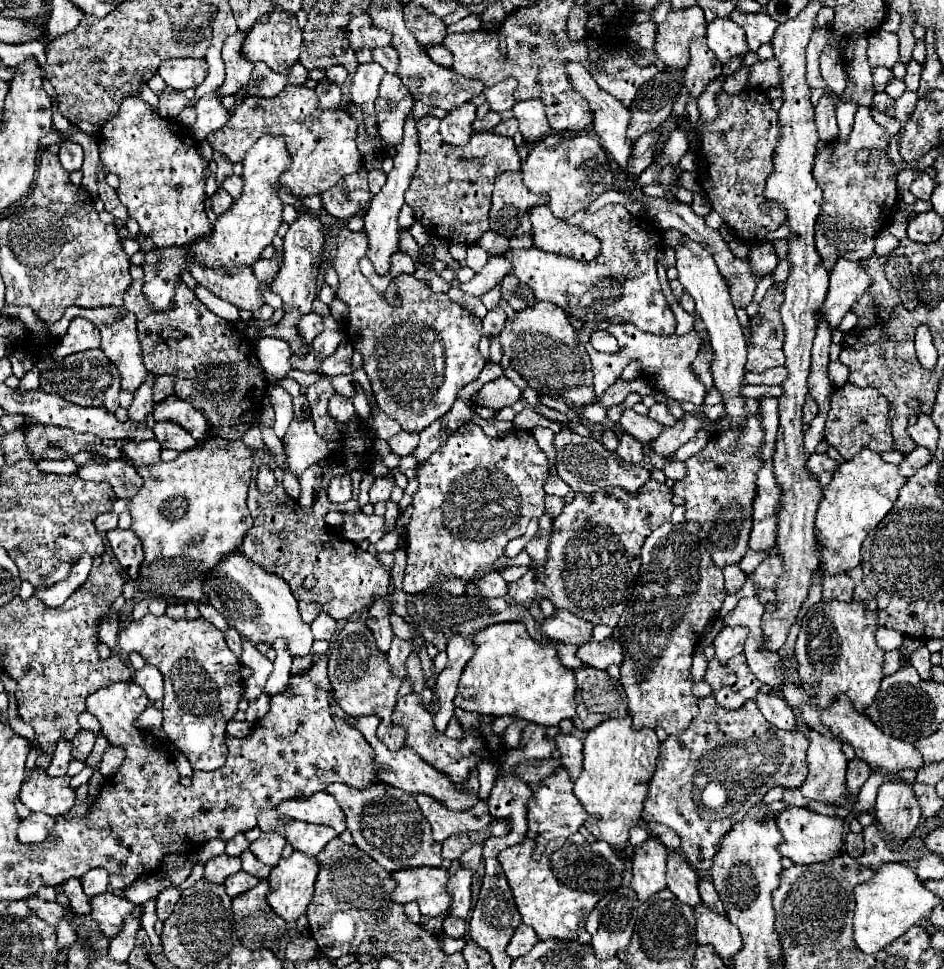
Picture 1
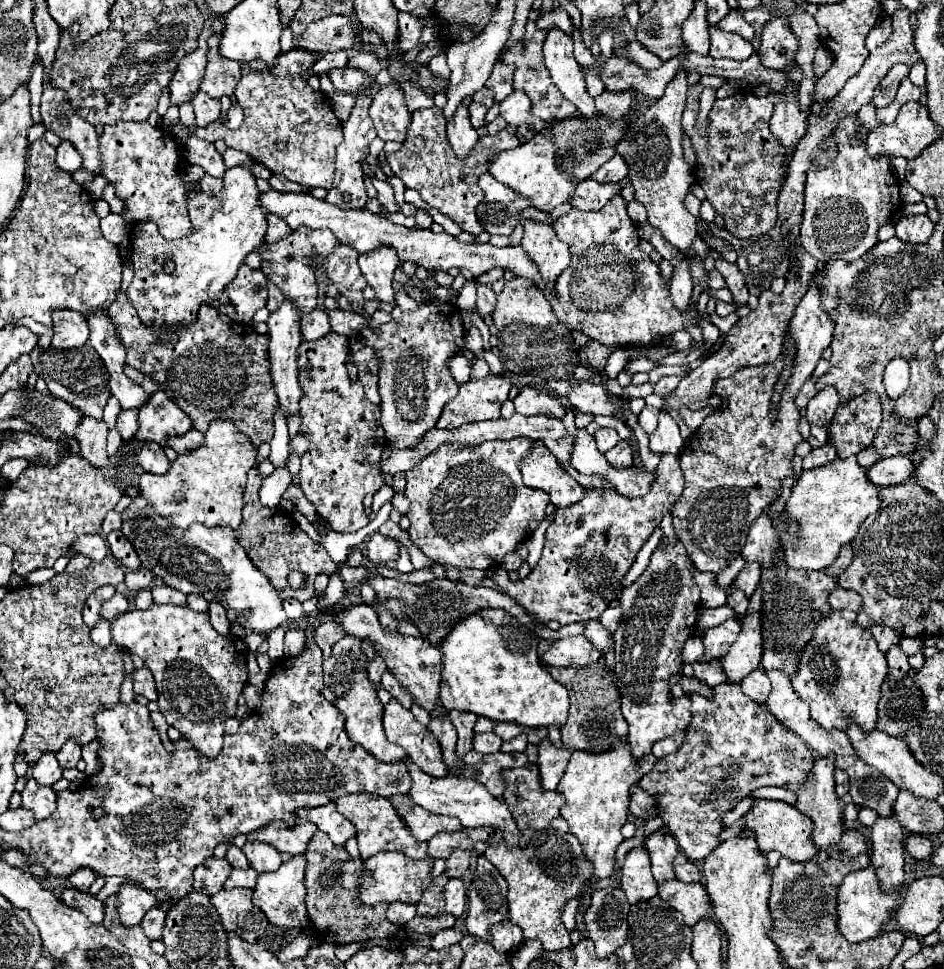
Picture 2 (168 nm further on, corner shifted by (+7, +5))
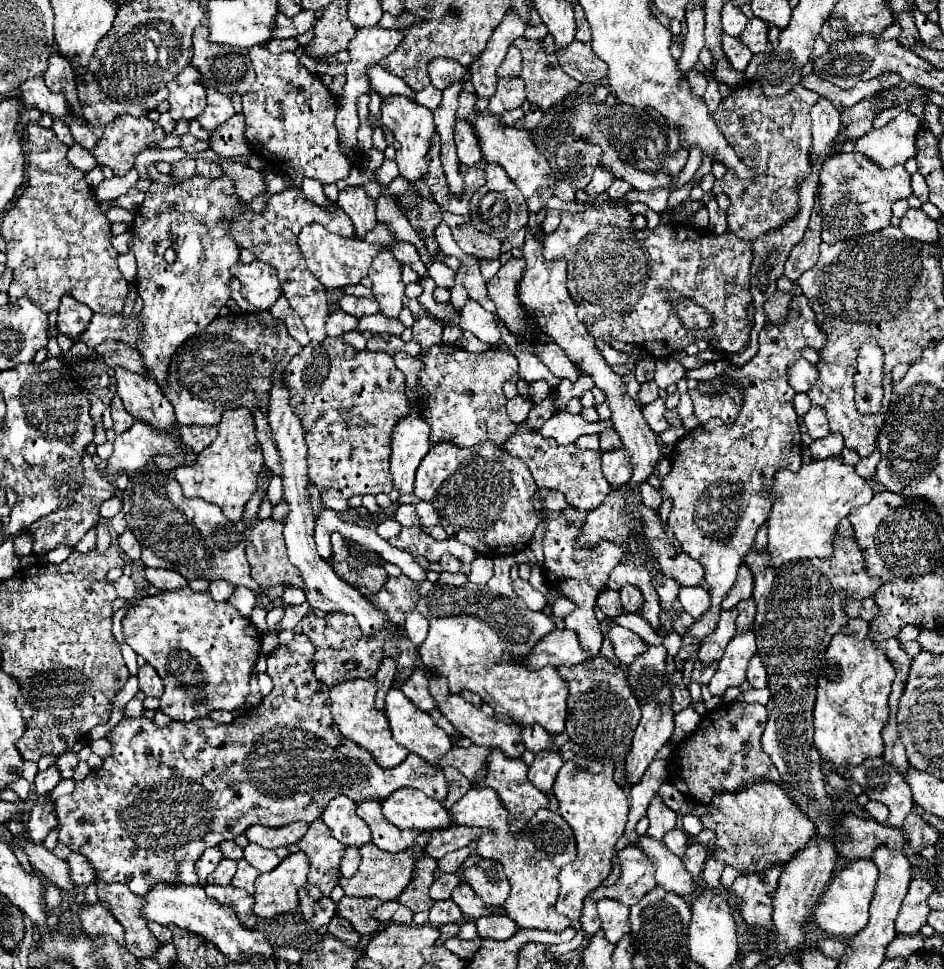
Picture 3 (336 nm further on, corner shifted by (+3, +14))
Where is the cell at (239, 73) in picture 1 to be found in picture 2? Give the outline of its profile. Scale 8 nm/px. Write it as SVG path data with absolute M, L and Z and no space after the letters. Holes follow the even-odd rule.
M221 35L209 37L209 61L207 61L205 77L201 81L201 89L213 99L221 99L223 95L231 97L235 91L235 85L241 79L239 63L229 61L219 53L219 41L221 41Z

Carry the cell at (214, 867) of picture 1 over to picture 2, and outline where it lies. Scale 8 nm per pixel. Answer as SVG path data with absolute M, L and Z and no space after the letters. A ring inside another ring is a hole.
M217 857L205 859L205 863L201 863L195 869L193 889L199 893L215 895L219 889L223 889L223 883L229 877L231 869L233 867L227 863L227 859L217 859Z

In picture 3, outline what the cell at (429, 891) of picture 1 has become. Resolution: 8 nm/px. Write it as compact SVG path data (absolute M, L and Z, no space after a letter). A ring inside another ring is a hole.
M365 844L365 846L359 846L359 854L361 854L361 864L357 872L351 878L343 878L339 874L337 884L345 890L347 896L377 896L387 902L387 900L397 900L399 892L405 890L407 882L411 882L415 874L415 860L417 856L423 854L423 848L411 848L399 854L387 854L379 850L375 844Z

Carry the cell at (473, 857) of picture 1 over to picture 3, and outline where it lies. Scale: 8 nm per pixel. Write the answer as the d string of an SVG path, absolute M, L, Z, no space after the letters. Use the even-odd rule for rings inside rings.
M469 848L447 854L443 860L439 860L439 870L447 872L447 874L455 874L459 870L459 866L465 862L467 856L469 856Z

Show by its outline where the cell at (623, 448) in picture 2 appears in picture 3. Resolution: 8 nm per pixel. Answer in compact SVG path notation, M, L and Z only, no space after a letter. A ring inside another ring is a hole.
M623 448L603 452L601 466L611 490L617 490L621 484L627 482L627 478L631 478L631 466L627 466L627 452Z

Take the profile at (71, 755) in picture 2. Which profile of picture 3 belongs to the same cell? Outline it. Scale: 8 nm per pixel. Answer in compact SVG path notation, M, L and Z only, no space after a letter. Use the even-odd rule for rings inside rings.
M69 752L69 754L61 754L59 760L57 760L57 768L59 768L59 774L61 778L71 778L73 776L73 770L77 766L77 754Z

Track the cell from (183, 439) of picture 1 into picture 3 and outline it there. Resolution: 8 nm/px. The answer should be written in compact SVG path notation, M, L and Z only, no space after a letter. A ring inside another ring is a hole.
M179 426L179 434L181 434L183 442L195 454L199 454L217 438L219 432L217 432L217 426Z

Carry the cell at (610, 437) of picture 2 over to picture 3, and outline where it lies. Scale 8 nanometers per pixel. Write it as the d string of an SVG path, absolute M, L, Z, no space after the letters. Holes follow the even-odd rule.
M603 430L601 432L601 452L617 450L619 446L623 446L623 444L619 442L619 436L615 434L615 430Z

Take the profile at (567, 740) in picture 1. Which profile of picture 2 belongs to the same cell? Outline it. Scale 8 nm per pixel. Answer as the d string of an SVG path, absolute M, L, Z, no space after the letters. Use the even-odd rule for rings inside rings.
M543 739L539 743L539 771L541 771L541 781L545 783L547 789L557 789L557 783L561 781L567 761L571 757L569 747L557 747L549 739Z

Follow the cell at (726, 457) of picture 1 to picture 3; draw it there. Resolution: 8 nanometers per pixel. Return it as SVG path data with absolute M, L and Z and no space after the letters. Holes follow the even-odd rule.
M794 296L789 304L789 316L787 316L787 320L783 322L783 326L779 326L779 324L771 324L771 322L767 322L765 326L763 326L763 330L759 332L759 352L757 352L757 356L753 358L753 360L749 360L749 362L745 362L743 366L739 366L739 368L733 368L733 370L725 370L723 372L723 380L725 382L729 382L729 380L735 380L735 382L741 382L743 386L745 386L745 394L747 394L747 398L745 398L745 404L743 404L743 410L741 410L741 414L739 414L739 418L735 420L735 424L731 424L731 426L727 426L725 422L719 422L719 420L711 420L711 422L707 422L707 424L701 424L701 426L697 426L695 430L691 430L691 432L687 432L685 434L685 438L683 440L679 440L677 444L675 444L675 448L673 448L673 454L671 454L671 472L665 476L665 480L663 480L663 490L665 490L665 496L673 502L673 506L671 506L671 512L669 512L669 520L667 520L667 524L669 524L669 528L673 530L673 536L679 540L679 544L681 544L681 550L683 552L687 552L691 558L695 558L701 566L703 566L703 570L705 570L705 580L707 580L707 584L709 584L709 596L711 596L711 606L707 608L707 612L703 612L703 616L699 618L699 620L695 620L693 622L693 626L687 630L687 634L683 636L683 644L681 644L681 650L677 652L677 656L675 656L675 668L679 670L679 672L683 672L683 664L691 658L691 654L705 642L705 638L717 628L717 622L719 622L719 612L721 612L721 602L725 600L725 596L729 594L729 590L731 590L731 586L735 584L735 578L737 578L737 570L739 570L739 566L743 564L743 558L747 556L747 552L751 550L751 546L755 544L755 534L757 534L757 530L765 524L765 520L767 520L767 510L769 510L769 506L771 506L771 498L763 498L763 496L759 496L759 490L761 488L769 488L771 486L771 482L773 482L773 474L777 472L777 470L781 470L781 468L787 468L787 470L799 470L801 468L801 434L799 434L799 424L797 424L797 414L795 414L795 408L793 408L793 396L795 396L795 390L789 386L789 382L787 382L787 364L791 362L791 360L795 360L795 358L801 358L801 350L803 348L813 348L813 350L821 350L823 346L825 346L825 334L819 330L819 326L817 326L817 322L815 322L815 314L813 314L813 310L811 310L811 306L809 306L809 302L807 302L807 298L803 298L803 296Z

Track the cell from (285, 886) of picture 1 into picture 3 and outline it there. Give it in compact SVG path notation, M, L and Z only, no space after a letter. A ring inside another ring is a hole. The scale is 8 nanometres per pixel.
M303 852L289 854L275 870L255 880L253 912L259 918L273 918L299 906L297 890L307 884L309 862Z

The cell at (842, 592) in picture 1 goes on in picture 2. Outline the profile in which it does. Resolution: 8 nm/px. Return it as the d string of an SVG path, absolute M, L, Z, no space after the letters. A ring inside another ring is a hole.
M835 585L835 589L829 593L829 605L833 609L851 609L851 611L859 613L861 597L855 591L847 591L847 589L841 589L839 585Z

